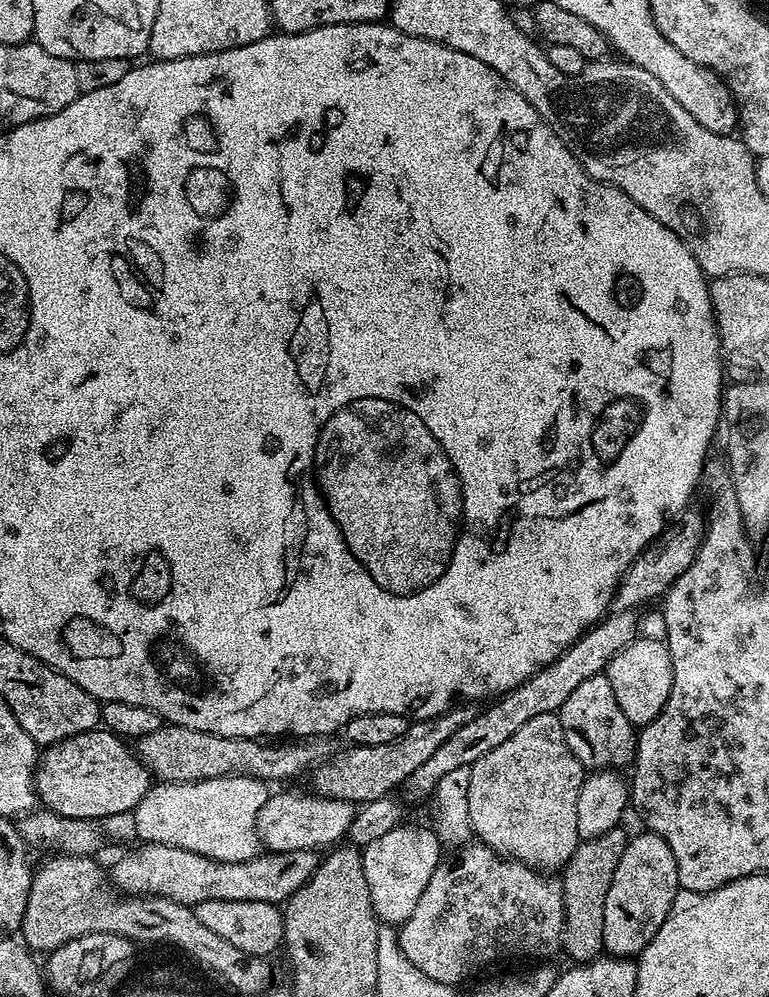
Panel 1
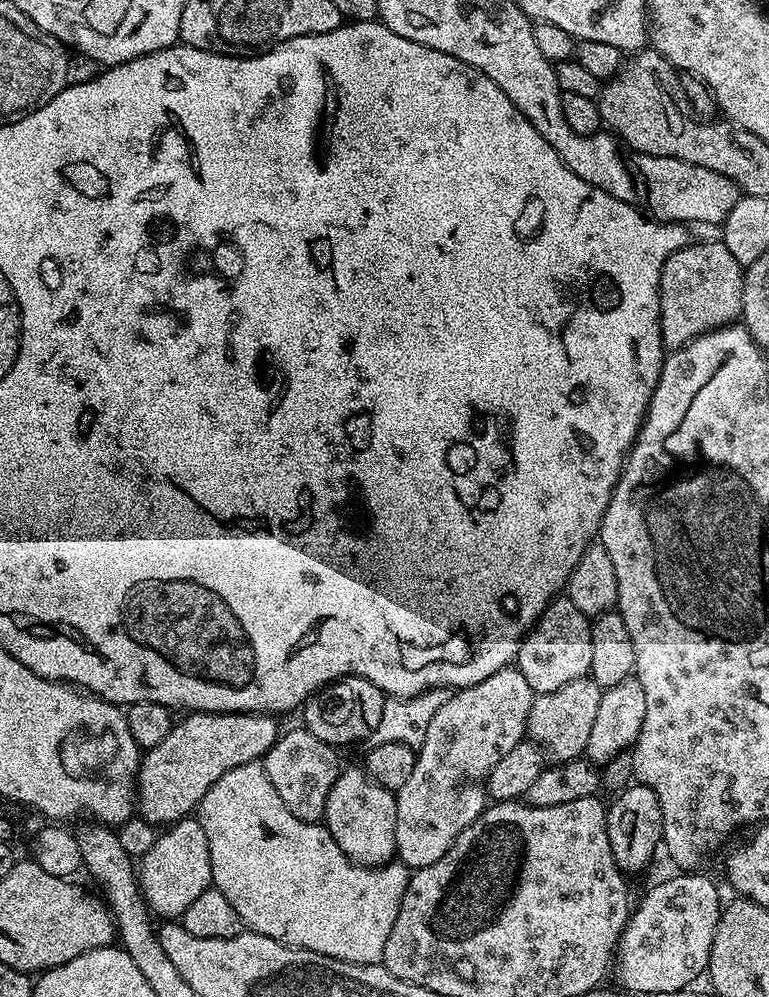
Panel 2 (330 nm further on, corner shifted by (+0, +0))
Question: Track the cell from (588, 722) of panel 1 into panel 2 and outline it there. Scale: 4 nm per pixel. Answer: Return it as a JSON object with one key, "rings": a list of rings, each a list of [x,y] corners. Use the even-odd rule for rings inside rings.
{"rings":[[[566,598],[551,600],[548,608],[521,639],[514,664],[534,694],[562,690],[562,686],[589,675],[592,654],[592,620]]]}

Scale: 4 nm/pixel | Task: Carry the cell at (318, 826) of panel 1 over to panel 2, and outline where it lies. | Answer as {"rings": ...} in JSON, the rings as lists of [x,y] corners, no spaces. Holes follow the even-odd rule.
{"rings":[[[297,726],[287,732],[288,729],[277,736],[272,749],[262,757],[262,763],[270,778],[270,786],[274,786],[278,798],[286,802],[286,810],[290,810],[294,818],[315,824],[323,821],[326,798],[330,798],[330,790],[340,776],[342,763],[336,757],[337,749],[322,742],[322,738],[314,738],[307,728]]]}

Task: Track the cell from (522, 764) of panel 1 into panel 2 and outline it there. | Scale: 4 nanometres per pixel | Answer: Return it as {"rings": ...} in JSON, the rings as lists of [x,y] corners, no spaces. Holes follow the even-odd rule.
{"rings":[[[591,675],[562,686],[562,690],[539,693],[530,706],[527,735],[551,759],[553,756],[553,761],[579,760],[588,750],[590,730],[594,726],[594,717],[598,715],[598,702],[602,702],[602,690]]]}

